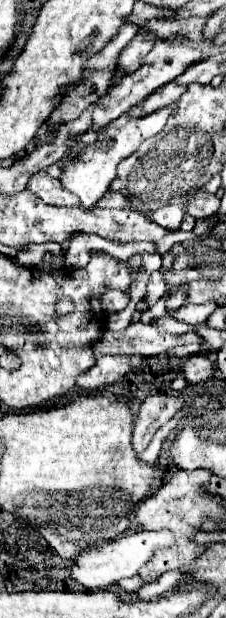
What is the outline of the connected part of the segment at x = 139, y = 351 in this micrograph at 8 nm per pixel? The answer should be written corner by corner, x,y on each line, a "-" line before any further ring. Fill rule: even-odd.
130,324
124,332
110,332
102,330
102,336
94,340
94,350
100,354
118,354
118,356
160,356
164,350
192,344
192,342
204,342
198,334
184,334
184,336
172,336
164,332
156,332
156,326
152,324

